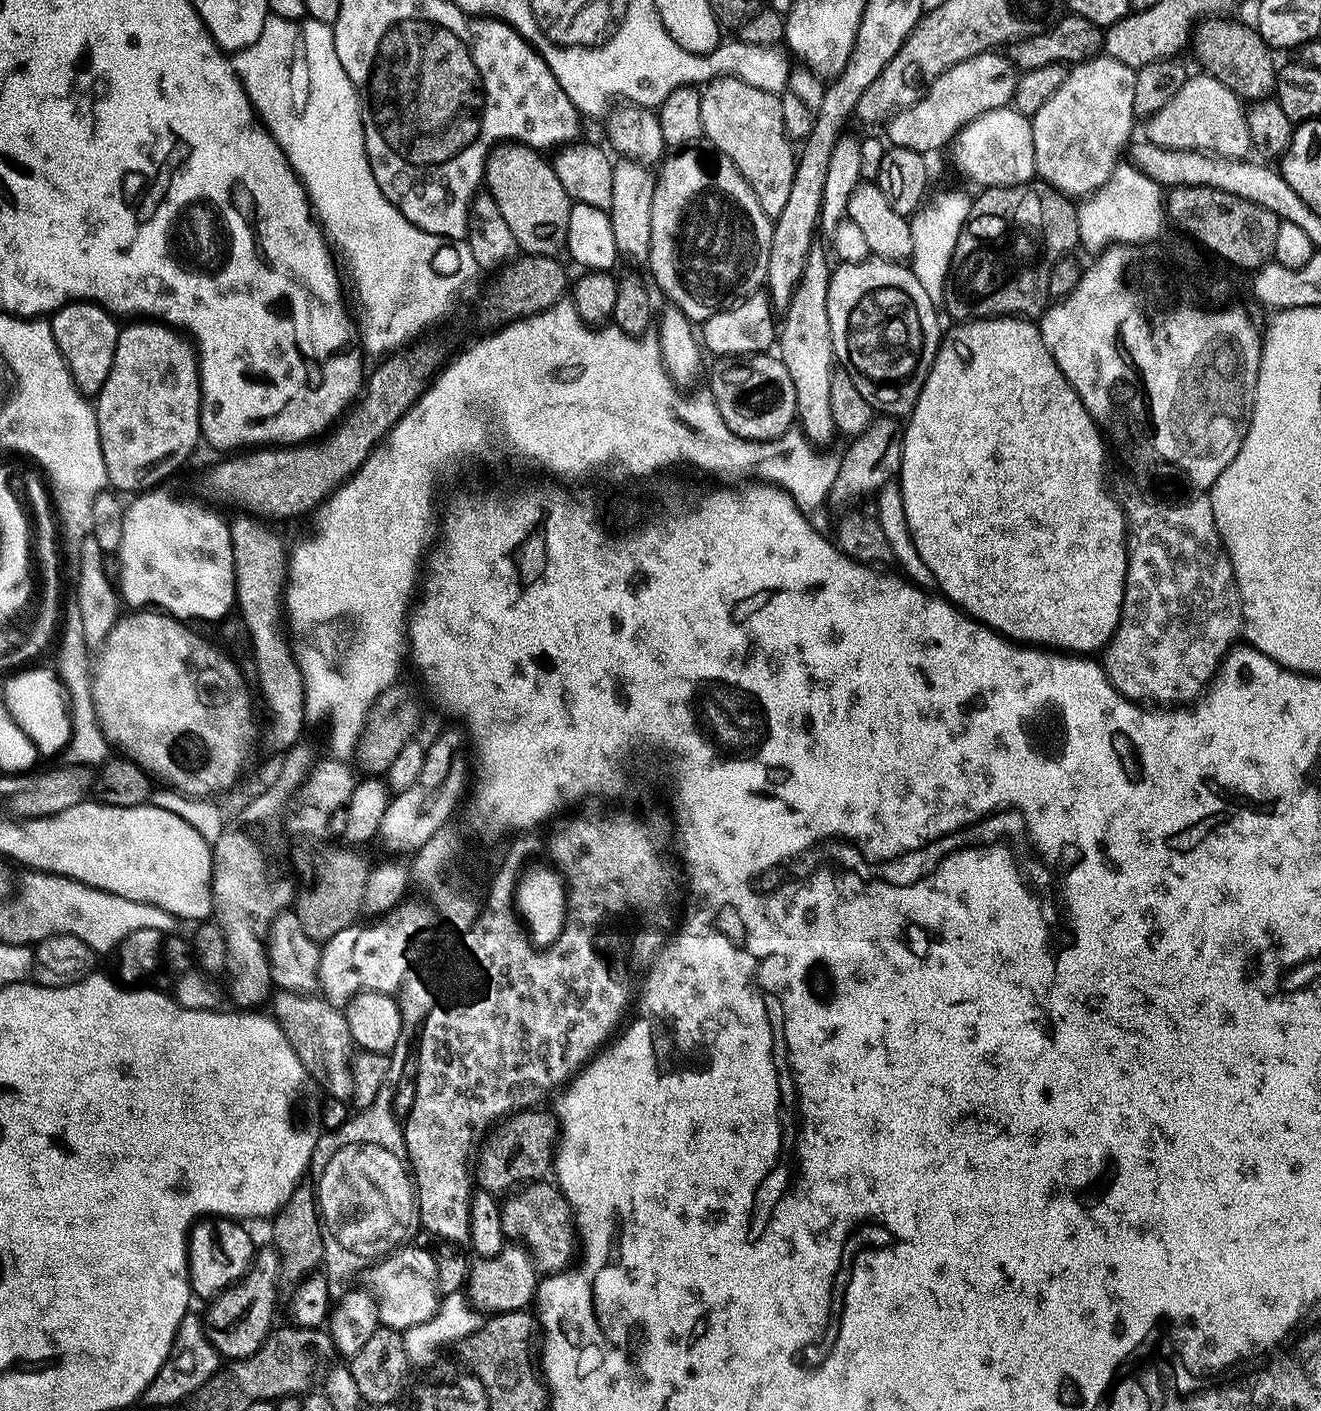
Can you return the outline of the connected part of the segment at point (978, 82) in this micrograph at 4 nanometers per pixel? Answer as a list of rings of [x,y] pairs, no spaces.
[[[993,50],[976,56],[965,64],[950,69],[933,83],[927,89],[926,95],[899,117],[900,125],[896,128],[897,134],[900,135],[899,143],[905,148],[931,149],[936,141],[960,120],[966,120],[980,112],[1011,109],[1030,72],[1029,69],[1024,69],[1016,57],[1006,52],[1008,51]]]

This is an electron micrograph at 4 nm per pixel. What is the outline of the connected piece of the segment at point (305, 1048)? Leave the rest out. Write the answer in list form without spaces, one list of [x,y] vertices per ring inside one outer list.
[[[279,991],[272,1000],[272,1014],[298,1054],[309,1079],[328,1092],[327,1095],[331,1099],[348,1102],[354,1092],[351,1065],[356,1050],[348,1017],[343,1011],[334,1009],[323,998],[316,998],[303,993]]]

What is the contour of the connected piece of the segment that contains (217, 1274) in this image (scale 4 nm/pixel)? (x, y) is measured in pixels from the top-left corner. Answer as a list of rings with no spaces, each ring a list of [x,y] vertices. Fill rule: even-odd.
[[[227,1218],[202,1220],[189,1233],[188,1274],[193,1295],[210,1302],[232,1287],[248,1273],[255,1263],[258,1244],[255,1244],[245,1225]]]

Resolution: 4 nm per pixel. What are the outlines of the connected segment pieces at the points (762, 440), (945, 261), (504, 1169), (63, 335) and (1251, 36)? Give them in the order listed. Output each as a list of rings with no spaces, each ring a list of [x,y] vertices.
[[[761,358],[749,360],[739,366],[724,366],[712,377],[711,392],[718,411],[722,414],[731,433],[741,441],[753,444],[766,444],[768,442],[780,442],[786,434],[793,430],[794,425],[794,398],[790,390],[790,378],[786,376],[786,370],[779,359],[768,360]]]
[[[962,190],[961,192],[942,192],[926,209],[919,209],[913,216],[915,239],[913,273],[923,285],[930,300],[937,306],[944,301],[956,246],[960,240],[962,227],[965,226],[970,216],[972,201],[973,197]]]
[[[544,1111],[515,1113],[491,1133],[492,1141],[484,1149],[479,1149],[474,1160],[474,1180],[483,1191],[504,1198],[525,1185],[543,1181],[553,1171],[560,1125],[556,1123],[556,1117],[551,1111]]]
[[[98,296],[65,297],[57,301],[50,310],[54,334],[78,380],[84,386],[98,385],[110,362],[118,314],[107,304],[107,301]]]
[[[1209,22],[1200,26],[1194,56],[1204,66],[1207,75],[1234,90],[1245,102],[1257,102],[1275,95],[1279,73],[1273,58],[1275,55],[1257,29],[1247,23]]]

